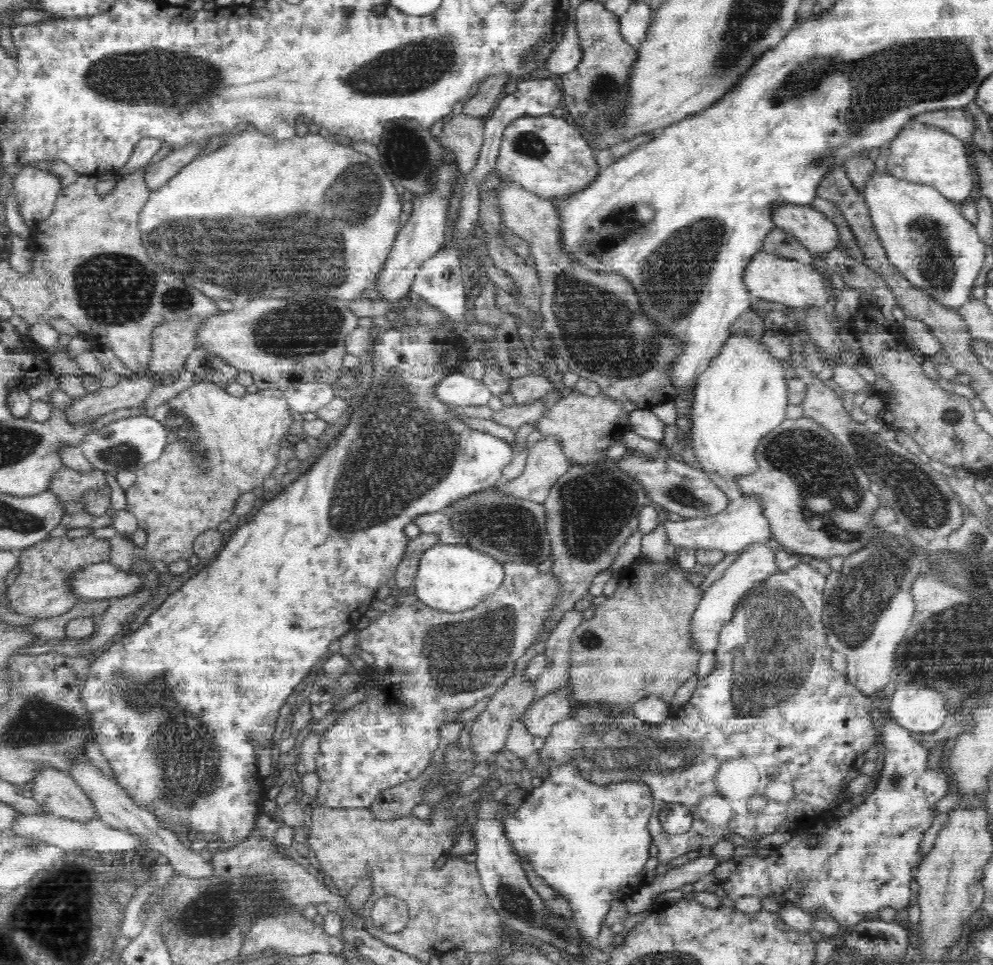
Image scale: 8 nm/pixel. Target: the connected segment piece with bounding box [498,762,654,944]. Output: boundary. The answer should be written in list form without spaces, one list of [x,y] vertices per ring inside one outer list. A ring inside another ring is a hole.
[[[568,762],[564,768],[547,771],[549,777],[527,793],[519,808],[508,812],[498,802],[501,824],[516,856],[532,863],[536,874],[568,900],[579,932],[592,944],[612,900],[626,900],[645,884],[642,870],[653,843],[648,829],[654,809],[652,791],[638,781],[596,788]]]

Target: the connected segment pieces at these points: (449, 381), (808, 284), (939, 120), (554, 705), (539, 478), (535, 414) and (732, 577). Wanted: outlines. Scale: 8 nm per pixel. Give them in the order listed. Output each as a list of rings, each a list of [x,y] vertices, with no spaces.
[[[452,373],[435,388],[435,397],[450,405],[486,405],[493,396],[482,380]]]
[[[763,251],[750,259],[748,272],[744,272],[743,280],[752,298],[779,302],[788,307],[819,307],[830,298],[830,282],[824,280],[824,274],[816,272],[812,266],[804,265],[798,260],[790,260]]]
[[[961,108],[938,109],[932,112],[924,112],[913,116],[913,122],[920,124],[931,124],[936,128],[952,133],[956,138],[962,140],[968,148],[973,145],[974,117]]]
[[[555,691],[540,701],[530,704],[521,717],[522,725],[530,734],[547,737],[552,728],[567,719],[571,712],[571,694],[569,691]]]
[[[555,436],[542,437],[528,447],[528,458],[522,474],[509,481],[503,480],[495,490],[543,504],[557,480],[572,465],[561,450]]]
[[[538,398],[532,404],[504,405],[500,410],[494,411],[489,419],[502,426],[517,429],[522,424],[534,423],[548,411],[546,405]]]
[[[750,543],[739,552],[738,558],[728,566],[723,576],[703,593],[690,626],[691,640],[695,640],[695,648],[699,648],[701,654],[713,652],[718,648],[720,628],[724,628],[724,624],[732,618],[739,600],[746,596],[750,589],[767,582],[771,574],[779,571],[774,554],[766,543]]]

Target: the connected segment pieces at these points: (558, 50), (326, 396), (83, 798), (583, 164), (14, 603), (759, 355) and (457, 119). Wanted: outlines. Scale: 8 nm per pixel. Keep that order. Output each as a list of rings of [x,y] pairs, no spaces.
[[[571,5],[571,8],[566,12],[566,19],[569,22],[568,29],[563,32],[563,39],[560,44],[553,48],[553,51],[544,62],[552,74],[566,74],[572,72],[578,66],[583,55],[579,38],[577,37],[577,30],[575,29],[573,12],[576,7]]]
[[[301,383],[284,391],[289,408],[301,414],[315,412],[318,408],[326,406],[337,395],[334,384],[330,383]]]
[[[44,767],[32,780],[33,799],[43,812],[73,822],[88,822],[98,819],[92,801],[83,788],[68,773]]]
[[[552,114],[516,118],[504,129],[495,170],[545,200],[568,200],[594,182],[601,168],[580,128],[567,117]]]
[[[67,535],[62,537],[49,537],[36,544],[21,550],[20,568],[17,579],[8,587],[8,608],[28,618],[50,618],[68,612],[79,599],[71,593],[69,582],[73,579],[73,572],[80,570],[84,565],[106,562],[111,553],[110,539],[94,538],[91,535],[69,539]]]
[[[744,334],[730,337],[697,380],[690,418],[692,451],[687,460],[704,472],[721,474],[728,482],[757,471],[755,448],[759,440],[787,419],[788,380],[784,359],[770,355],[761,340],[748,338]]]
[[[462,112],[457,115],[448,114],[441,121],[442,128],[435,135],[445,148],[455,154],[459,171],[467,175],[479,161],[486,120]]]

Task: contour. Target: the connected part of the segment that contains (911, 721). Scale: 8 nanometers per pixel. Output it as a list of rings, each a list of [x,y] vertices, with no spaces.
[[[899,684],[891,699],[888,715],[911,733],[934,732],[950,715],[944,696],[928,686]]]

